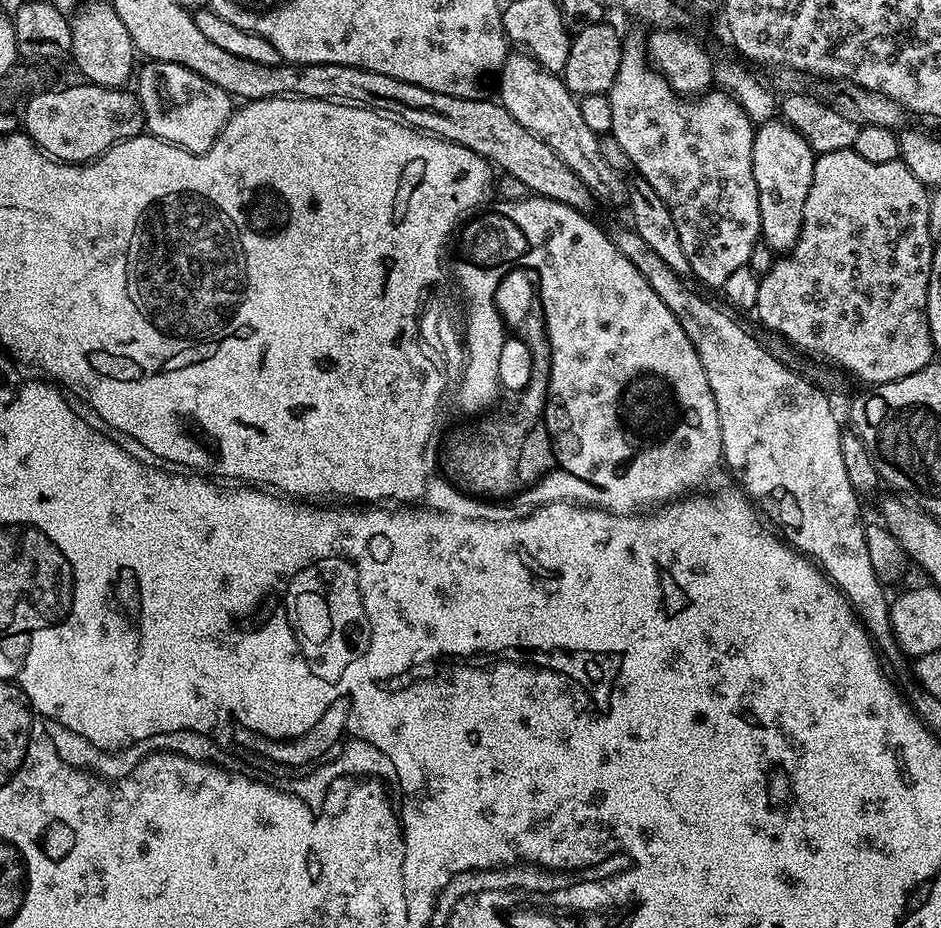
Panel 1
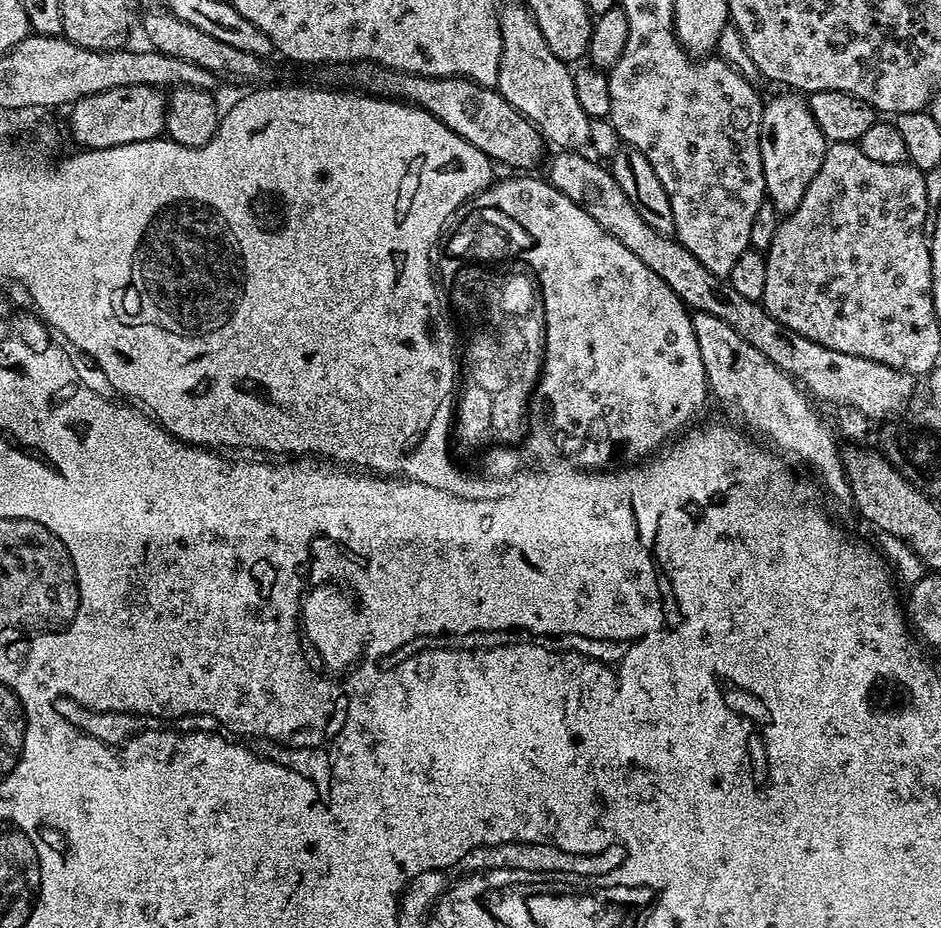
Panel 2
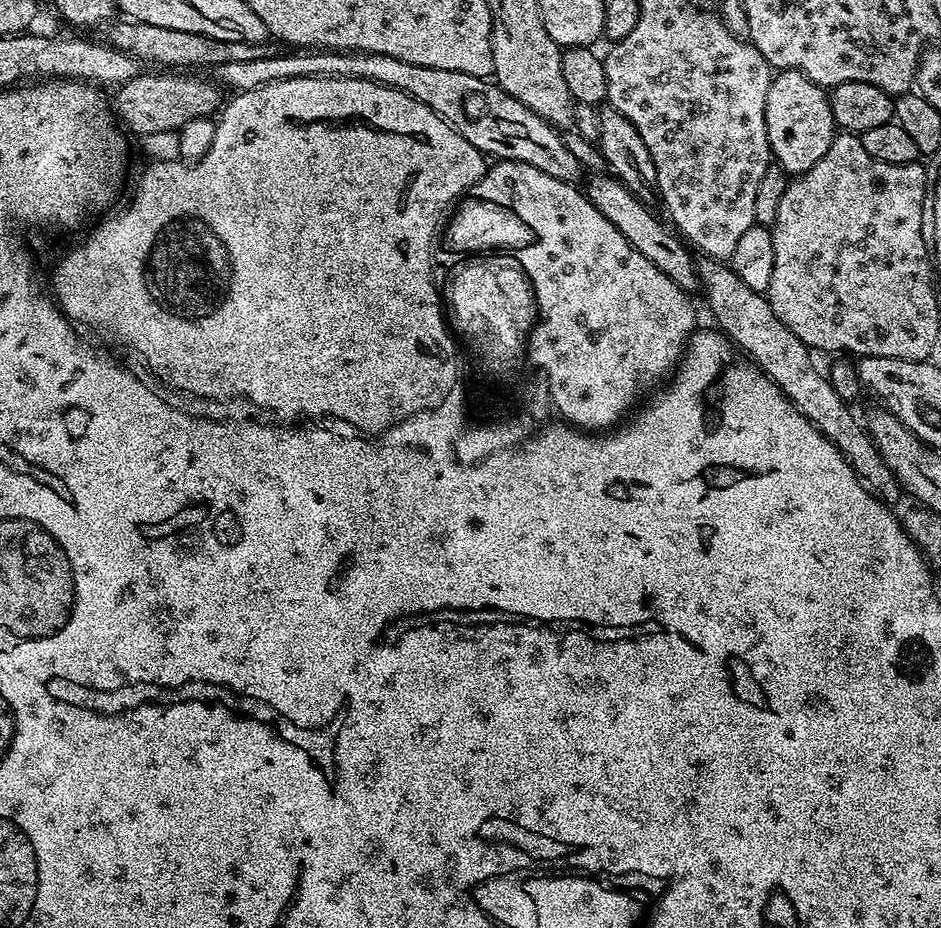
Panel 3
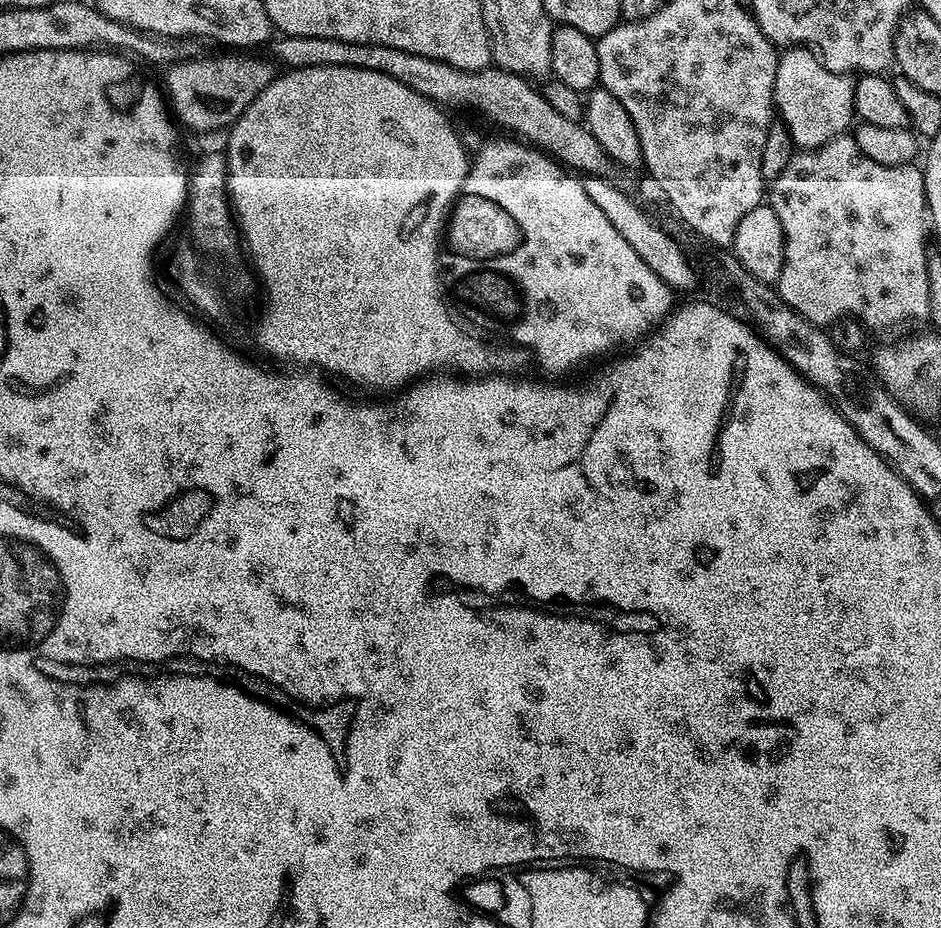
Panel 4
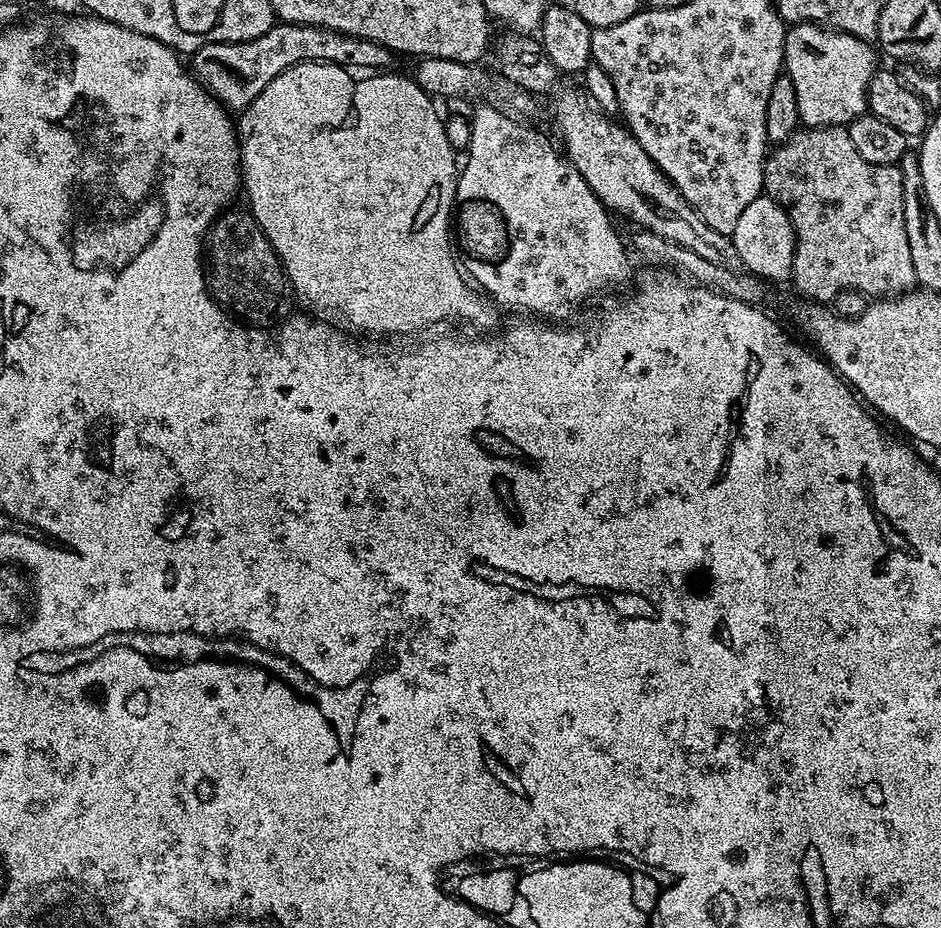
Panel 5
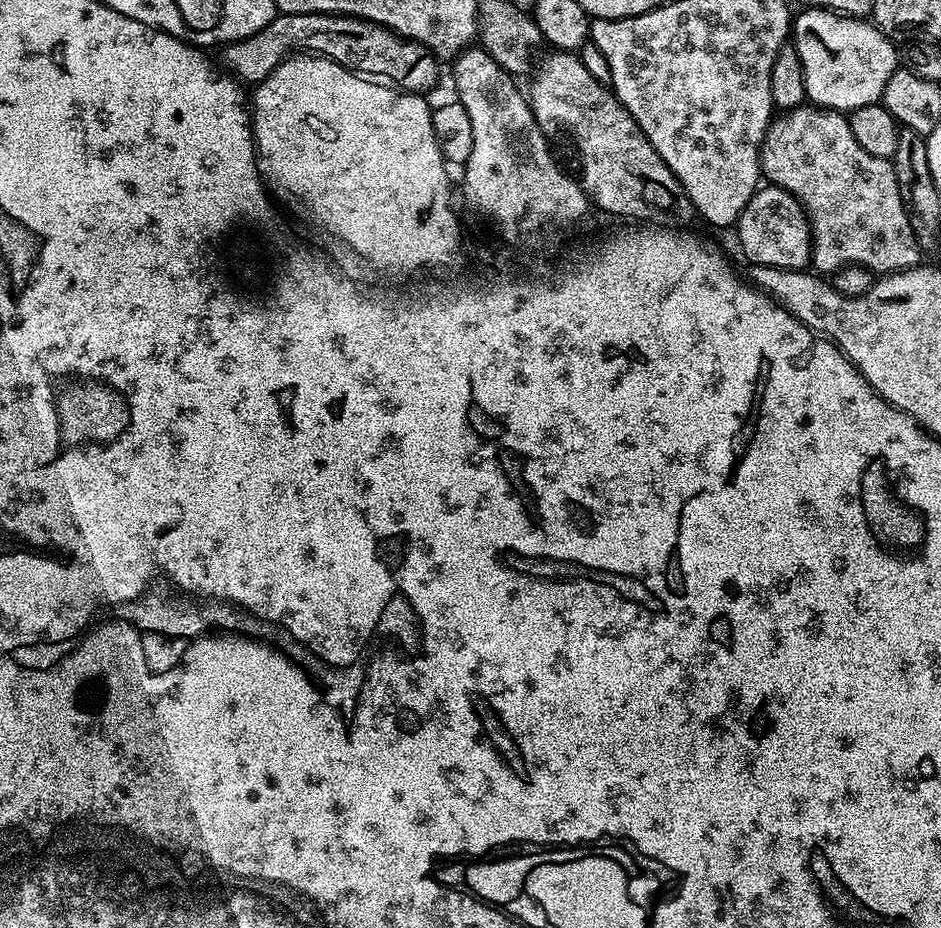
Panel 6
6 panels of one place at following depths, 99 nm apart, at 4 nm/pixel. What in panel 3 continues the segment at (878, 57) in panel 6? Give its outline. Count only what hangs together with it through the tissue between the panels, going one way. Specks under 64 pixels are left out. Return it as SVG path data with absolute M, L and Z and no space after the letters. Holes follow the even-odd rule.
M777 71L766 94L766 134L773 161L789 177L801 176L830 150L832 139L838 134L829 93L801 72Z

